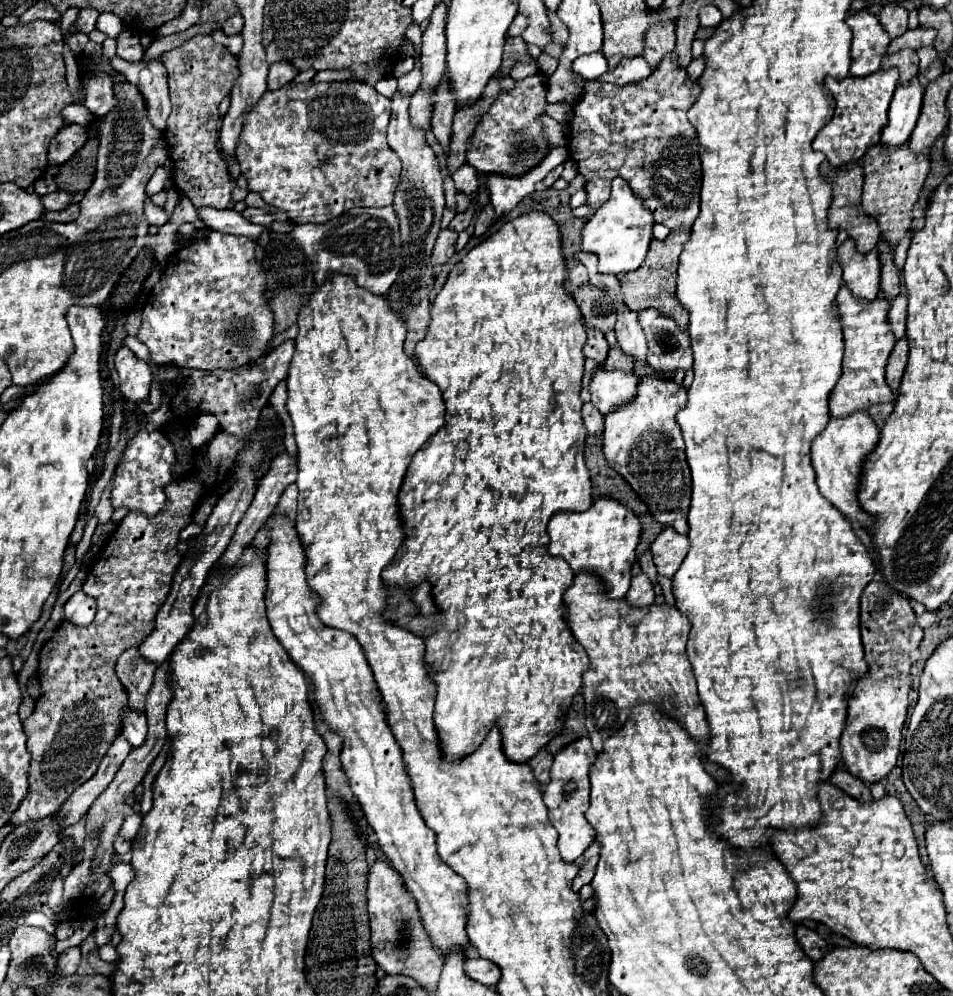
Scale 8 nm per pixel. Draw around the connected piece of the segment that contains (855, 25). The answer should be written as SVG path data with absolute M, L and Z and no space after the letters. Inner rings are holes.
M856 12L846 18L846 24L852 30L852 76L868 76L880 70L882 56L890 44L888 34L880 26L878 18L870 12Z

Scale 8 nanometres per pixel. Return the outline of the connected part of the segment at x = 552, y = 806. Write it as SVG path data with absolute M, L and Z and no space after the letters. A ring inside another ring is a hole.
M578 738L578 742L570 742L568 746L564 746L564 750L558 750L558 754L554 756L554 764L550 770L550 784L544 788L544 804L548 808L548 818L560 836L558 850L566 862L578 860L596 838L596 830L592 830L592 824L584 816L588 810L588 796L590 796L588 772L594 760L596 752L592 750L588 738Z

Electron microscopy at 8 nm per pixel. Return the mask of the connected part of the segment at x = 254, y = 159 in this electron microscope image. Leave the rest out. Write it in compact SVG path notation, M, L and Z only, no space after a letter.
M364 82L286 84L274 92L268 90L248 114L236 148L236 160L242 176L248 180L248 190L258 192L266 204L284 210L294 224L320 224L356 206L384 208L392 204L400 182L400 160L386 142L388 122L390 98L380 96Z

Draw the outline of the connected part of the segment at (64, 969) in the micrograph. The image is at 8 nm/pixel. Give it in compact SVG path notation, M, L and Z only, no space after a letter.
M72 946L72 948L64 950L64 952L62 952L62 956L58 958L60 974L74 974L74 972L76 972L76 968L80 966L80 958L82 958L80 946Z

